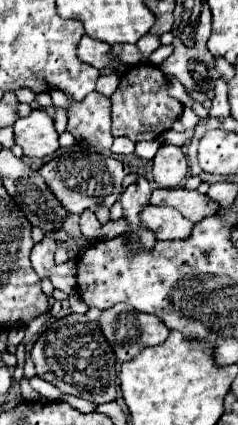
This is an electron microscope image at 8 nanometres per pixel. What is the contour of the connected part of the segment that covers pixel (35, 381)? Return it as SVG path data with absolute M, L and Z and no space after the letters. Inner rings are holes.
M34 376L30 379L29 383L34 390L49 401L57 401L62 395L61 391L56 386L44 381L38 376Z

